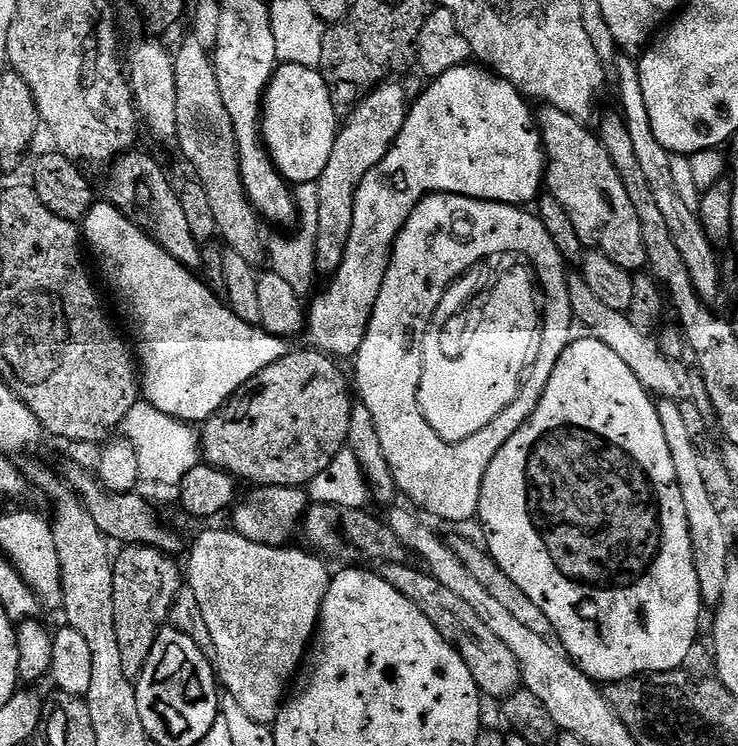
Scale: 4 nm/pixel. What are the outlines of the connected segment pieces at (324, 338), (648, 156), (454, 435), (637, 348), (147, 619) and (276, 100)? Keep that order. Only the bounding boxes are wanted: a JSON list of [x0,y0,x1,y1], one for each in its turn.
[[306,67,546,358],[616,55,722,302],[418,266,542,444],[568,274,681,398],[112,544,182,682],[260,63,338,185]]

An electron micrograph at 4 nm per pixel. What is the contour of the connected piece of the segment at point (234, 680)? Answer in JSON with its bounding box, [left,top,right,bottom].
[186,528,329,726]

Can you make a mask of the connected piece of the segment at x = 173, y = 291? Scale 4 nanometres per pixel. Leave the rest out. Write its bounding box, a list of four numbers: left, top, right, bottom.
[82,202,290,426]

